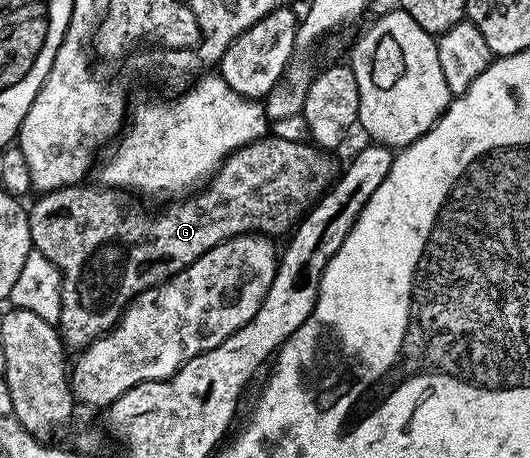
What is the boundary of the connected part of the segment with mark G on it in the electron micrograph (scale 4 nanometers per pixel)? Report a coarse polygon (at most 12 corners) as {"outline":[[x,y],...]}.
{"outline":[[266,135],[144,213],[97,183],[40,194],[80,351],[228,237],[288,234],[333,184],[326,150]]}

